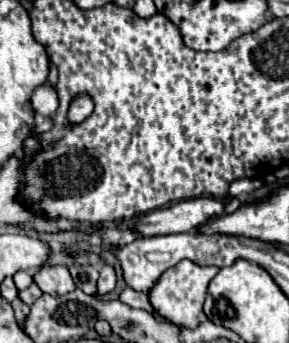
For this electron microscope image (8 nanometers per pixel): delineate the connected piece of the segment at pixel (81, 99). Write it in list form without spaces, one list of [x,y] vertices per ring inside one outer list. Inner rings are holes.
[[[78,95],[78,97],[72,101],[72,105],[70,105],[68,119],[70,119],[72,123],[80,123],[80,121],[84,121],[84,119],[92,113],[92,109],[94,109],[94,105],[92,105],[90,97],[88,97],[88,95]]]

